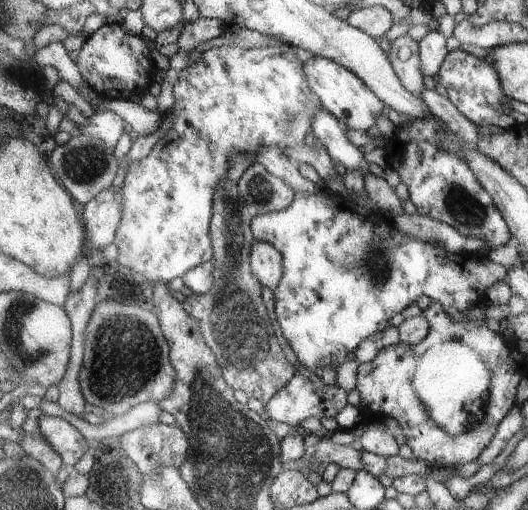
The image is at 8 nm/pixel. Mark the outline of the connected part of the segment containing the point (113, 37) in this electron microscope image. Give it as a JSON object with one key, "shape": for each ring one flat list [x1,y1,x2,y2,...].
{"shape":[[106,22,96,32,86,37,79,50,77,65,84,80,94,86,99,94,108,98,138,99,153,83,158,67,150,58,150,45,143,36,128,34,121,23]]}

